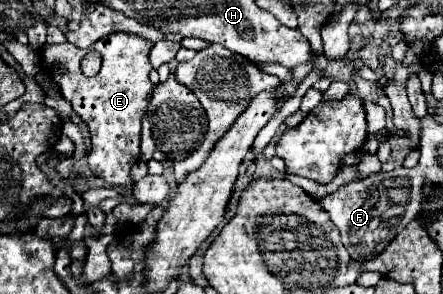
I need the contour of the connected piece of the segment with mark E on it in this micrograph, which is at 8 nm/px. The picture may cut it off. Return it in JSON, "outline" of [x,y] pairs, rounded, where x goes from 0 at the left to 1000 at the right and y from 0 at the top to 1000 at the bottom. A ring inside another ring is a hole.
{"outline":[[[251,112],[201,167],[233,187],[228,241],[214,262],[183,248],[183,201],[196,173],[160,153],[156,139],[129,153],[97,153],[93,207],[111,262],[133,289],[138,323],[165,357],[165,378],[196,418],[205,452],[205,520],[196,527],[201,575],[255,636],[296,636],[296,568],[314,548],[314,459],[318,405],[327,391],[332,330],[345,310],[336,248],[345,241],[336,173],[345,146],[296,112]]]}

